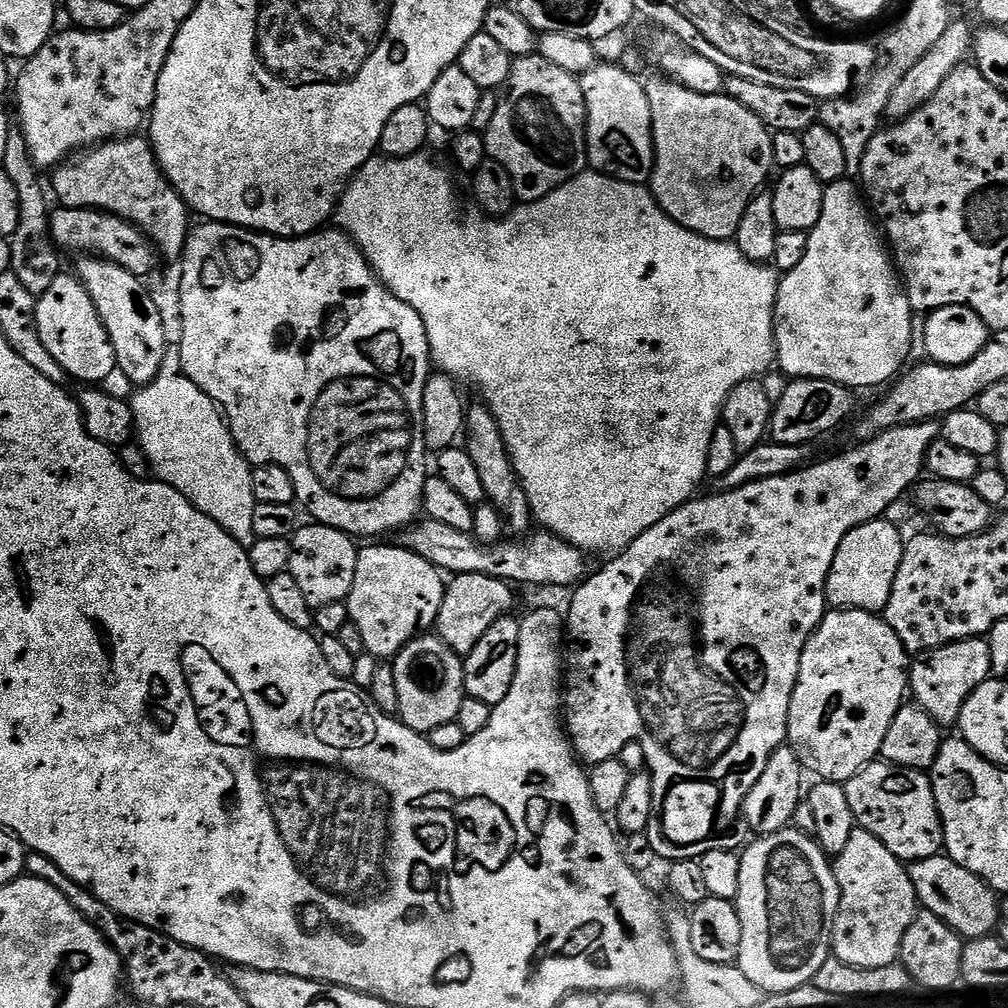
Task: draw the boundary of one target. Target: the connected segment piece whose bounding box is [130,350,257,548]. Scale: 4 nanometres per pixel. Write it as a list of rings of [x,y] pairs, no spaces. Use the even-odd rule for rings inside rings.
[[[170,350],[164,355],[162,368],[149,384],[137,387],[130,397],[133,412],[134,436],[140,449],[146,454],[151,475],[162,484],[168,484],[178,490],[202,514],[206,514],[230,538],[234,538],[243,548],[250,547],[256,541],[254,534],[254,486],[252,485],[253,465],[244,459],[244,455],[232,440],[227,423],[216,403],[212,401],[184,373],[179,351]]]

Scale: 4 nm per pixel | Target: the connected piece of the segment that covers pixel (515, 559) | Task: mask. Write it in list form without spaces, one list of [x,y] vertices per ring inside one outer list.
[[[424,518],[397,531],[394,540],[399,547],[426,558],[426,562],[430,562],[444,574],[449,574],[448,572],[456,576],[486,574],[505,582],[511,582],[516,586],[519,584],[553,584],[556,588],[569,587],[568,589],[579,585],[586,576],[586,571],[584,572],[585,553],[572,544],[567,544],[553,532],[543,530],[533,531],[527,538],[517,539],[515,542],[482,544],[471,532],[450,530],[450,526],[442,522]]]

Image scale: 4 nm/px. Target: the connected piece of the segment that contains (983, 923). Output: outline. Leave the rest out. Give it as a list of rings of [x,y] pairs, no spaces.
[[[946,854],[931,856],[925,860],[914,860],[907,865],[910,882],[914,882],[917,901],[927,911],[932,912],[942,922],[946,922],[961,937],[977,940],[991,936],[997,931],[1000,923],[1001,901],[993,892],[988,881],[978,878],[966,866],[958,866]]]

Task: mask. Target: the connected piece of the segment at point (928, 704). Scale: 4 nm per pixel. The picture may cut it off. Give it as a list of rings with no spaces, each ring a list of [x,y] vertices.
[[[987,639],[959,640],[929,652],[919,653],[910,664],[910,696],[941,726],[959,725],[962,706],[969,694],[992,676],[990,646]]]

